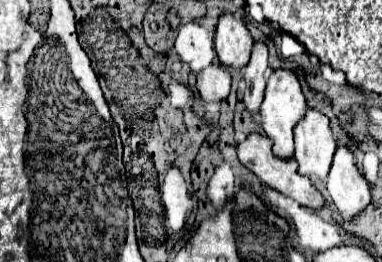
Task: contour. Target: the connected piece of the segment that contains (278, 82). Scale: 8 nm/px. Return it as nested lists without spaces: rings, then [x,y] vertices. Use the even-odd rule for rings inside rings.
[[[286,69],[272,71],[268,77],[264,103],[260,107],[260,117],[262,117],[262,129],[274,143],[272,145],[274,155],[278,155],[282,159],[292,159],[292,155],[294,155],[294,125],[298,119],[302,119],[302,113],[306,113],[306,99],[302,95],[296,73],[286,71]]]

